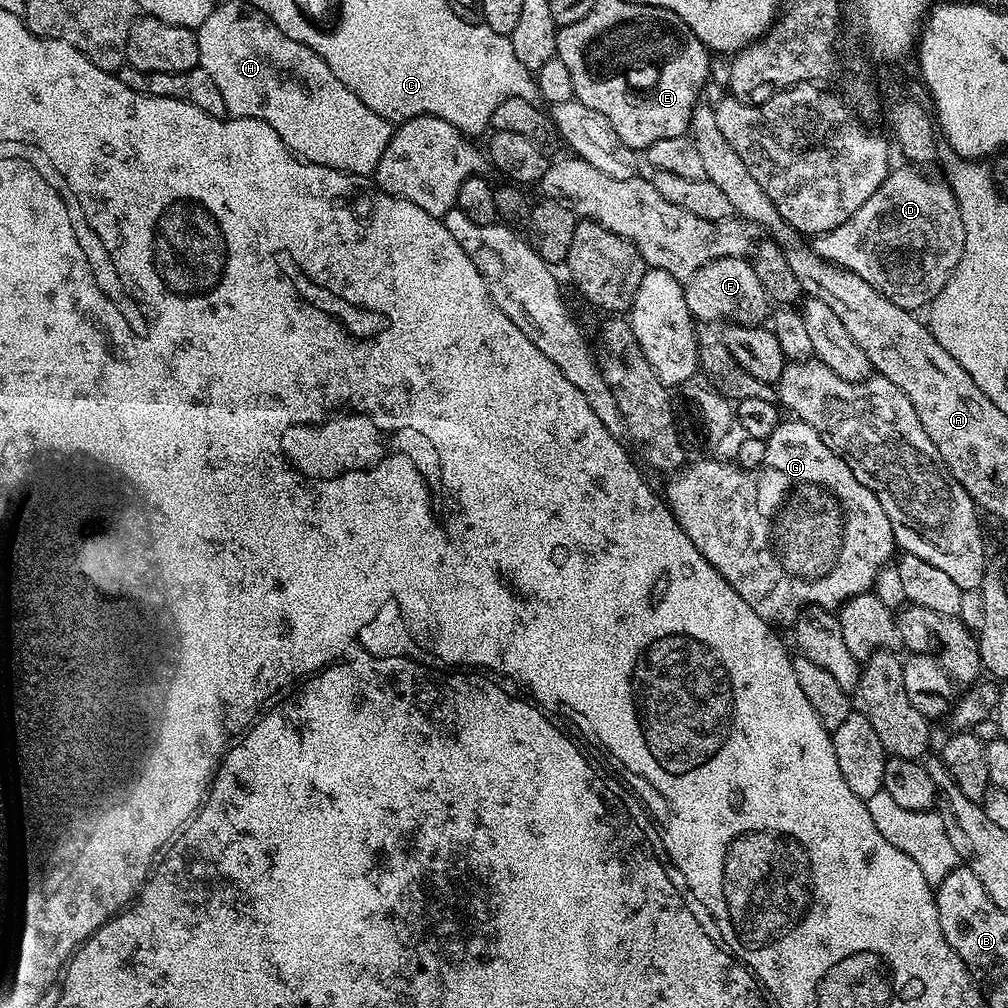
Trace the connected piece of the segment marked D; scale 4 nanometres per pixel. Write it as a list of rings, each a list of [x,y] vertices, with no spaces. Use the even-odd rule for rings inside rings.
[[[916,166],[903,167],[893,167],[882,186],[878,186],[842,226],[815,237],[814,251],[836,267],[853,272],[862,282],[870,282],[870,286],[874,286],[878,294],[886,294],[894,306],[920,310],[931,304],[942,286],[946,286],[950,274],[954,274],[958,258],[962,258],[962,246],[966,246],[966,226],[962,226],[962,210],[952,189],[943,179],[931,180]]]

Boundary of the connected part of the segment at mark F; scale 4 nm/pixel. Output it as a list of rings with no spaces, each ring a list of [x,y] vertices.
[[[742,256],[718,258],[702,266],[684,284],[686,306],[697,322],[735,322],[737,324],[763,325],[770,316],[770,301],[758,274],[754,274],[751,263]]]

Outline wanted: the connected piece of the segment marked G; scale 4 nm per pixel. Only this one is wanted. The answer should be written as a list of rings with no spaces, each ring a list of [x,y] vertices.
[[[795,418],[785,419],[776,427],[774,434],[768,436],[767,441],[766,458],[760,463],[759,468],[742,468],[735,463],[715,458],[696,460],[693,464],[691,461],[687,467],[671,477],[673,480],[668,484],[666,503],[686,538],[690,538],[690,542],[694,542],[694,546],[700,551],[700,556],[706,558],[706,562],[710,562],[710,566],[714,566],[714,570],[718,570],[722,578],[726,578],[726,582],[743,598],[746,606],[750,606],[754,614],[758,614],[769,624],[781,626],[780,624],[787,625],[795,621],[797,612],[805,606],[836,610],[848,601],[849,596],[869,591],[875,585],[878,573],[891,561],[888,559],[891,558],[892,551],[894,553],[897,551],[898,545],[892,533],[890,518],[886,518],[886,510],[882,510],[882,502],[878,502],[878,498],[871,490],[862,486],[858,478],[854,478],[850,466],[846,466],[844,459],[834,454],[834,450],[830,450],[830,446],[822,442],[822,438],[809,424]]]

